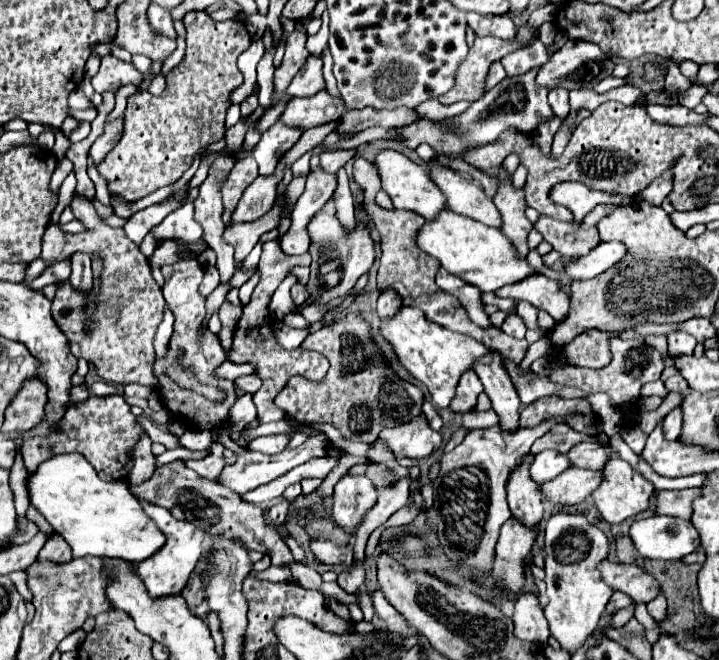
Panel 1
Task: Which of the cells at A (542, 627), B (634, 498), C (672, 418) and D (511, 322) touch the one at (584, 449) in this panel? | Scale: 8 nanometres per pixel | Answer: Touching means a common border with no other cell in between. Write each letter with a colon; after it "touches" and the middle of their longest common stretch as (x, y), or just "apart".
A: apart
B: touches (608, 460)
C: apart
D: apart

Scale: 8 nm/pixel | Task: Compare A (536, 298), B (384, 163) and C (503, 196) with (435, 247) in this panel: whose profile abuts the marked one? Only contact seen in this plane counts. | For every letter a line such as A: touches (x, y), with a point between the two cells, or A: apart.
A: touches (517, 282)
B: touches (437, 216)
C: touches (512, 243)

